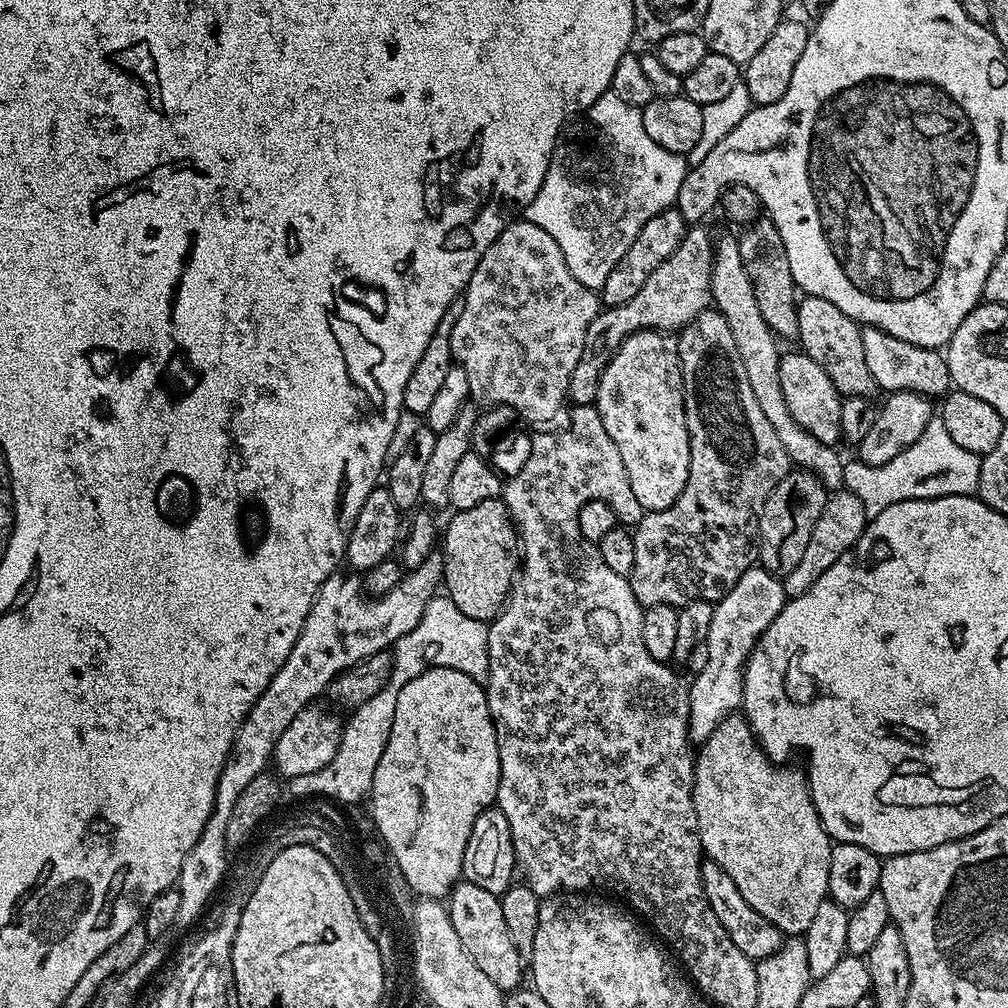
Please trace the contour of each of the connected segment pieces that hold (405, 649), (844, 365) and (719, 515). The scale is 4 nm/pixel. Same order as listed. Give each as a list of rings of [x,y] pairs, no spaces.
[[[446,594],[433,596],[431,602],[426,606],[426,614],[422,614],[422,622],[410,630],[401,638],[392,652],[393,668],[390,674],[388,685],[379,691],[374,698],[351,713],[352,716],[344,724],[344,733],[340,735],[338,754],[322,770],[314,774],[302,774],[291,777],[287,781],[286,788],[296,796],[329,796],[332,800],[341,800],[344,804],[356,804],[360,799],[367,797],[372,790],[374,782],[374,770],[378,770],[378,762],[382,759],[382,750],[386,750],[386,742],[390,738],[390,726],[394,722],[394,706],[398,702],[398,690],[410,682],[410,678],[418,678],[428,668],[453,668],[470,678],[484,682],[487,681],[490,670],[490,658],[487,652],[487,636],[489,625],[483,620],[466,618],[458,606],[454,606],[452,599]]]
[[[805,295],[796,305],[796,313],[798,314],[798,343],[801,344],[799,347],[804,355],[809,356],[814,362],[818,362],[818,366],[822,366],[822,370],[826,370],[830,382],[834,382],[841,397],[871,397],[877,391],[877,387],[869,367],[866,366],[866,346],[862,346],[861,325],[846,314],[842,314],[842,310],[838,310],[838,306],[834,306],[834,302],[826,302],[826,298],[817,296]]]
[[[716,307],[705,308],[698,318],[679,329],[680,369],[684,375],[684,413],[690,442],[690,470],[688,481],[678,498],[666,510],[645,512],[635,525],[634,570],[630,581],[634,596],[643,609],[668,604],[679,610],[695,600],[721,600],[750,570],[758,560],[760,515],[766,498],[786,478],[790,461],[786,446],[774,434],[770,418],[762,414],[758,398],[746,378],[746,366],[742,366],[742,354],[734,343],[730,322]]]

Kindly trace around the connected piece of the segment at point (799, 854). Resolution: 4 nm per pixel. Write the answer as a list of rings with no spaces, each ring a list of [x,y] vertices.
[[[740,714],[725,717],[714,734],[699,745],[694,759],[692,801],[694,814],[698,814],[703,855],[718,862],[718,866],[730,874],[742,898],[746,898],[766,922],[774,922],[781,934],[799,937],[810,926],[818,906],[829,899],[830,854],[834,843],[818,818],[807,775],[801,769],[799,772],[796,768],[784,768],[788,766],[769,760],[748,721]]]

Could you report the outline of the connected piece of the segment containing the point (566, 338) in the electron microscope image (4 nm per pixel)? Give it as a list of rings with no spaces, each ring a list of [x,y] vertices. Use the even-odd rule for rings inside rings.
[[[517,218],[494,238],[494,242],[482,254],[482,262],[474,270],[467,288],[462,293],[464,305],[462,314],[458,317],[458,322],[454,322],[454,334],[450,334],[450,350],[452,351],[453,361],[462,370],[466,370],[466,379],[470,381],[470,400],[471,403],[481,409],[493,408],[501,404],[510,406],[520,415],[521,421],[529,420],[536,426],[544,426],[547,420],[552,420],[560,412],[560,407],[568,400],[568,387],[570,386],[570,374],[574,374],[574,366],[578,366],[578,358],[582,358],[582,346],[586,342],[586,330],[590,330],[590,322],[602,311],[602,301],[593,289],[582,286],[574,274],[570,274],[570,266],[566,266],[566,258],[562,258],[562,249],[558,247],[558,242],[542,230],[542,226],[534,226],[534,222],[523,218]]]

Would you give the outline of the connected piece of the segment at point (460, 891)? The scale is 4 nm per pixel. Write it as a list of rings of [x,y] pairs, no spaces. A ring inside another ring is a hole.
[[[462,880],[449,893],[448,909],[451,924],[461,939],[462,946],[477,963],[478,968],[485,972],[486,978],[490,978],[490,982],[494,982],[494,986],[498,986],[505,994],[517,991],[523,985],[520,983],[523,980],[525,983],[526,980],[525,973],[524,976],[522,974],[524,958],[514,946],[514,942],[510,941],[499,897],[490,894],[482,887]]]

